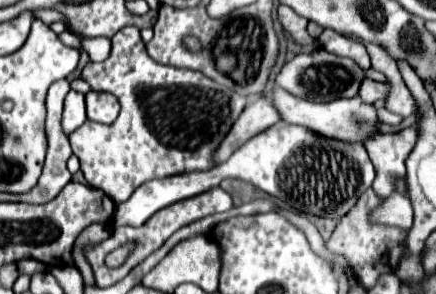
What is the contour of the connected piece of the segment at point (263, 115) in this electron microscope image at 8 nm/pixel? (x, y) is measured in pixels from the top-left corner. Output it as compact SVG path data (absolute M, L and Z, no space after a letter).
M259 97L257 101L249 103L243 109L243 113L239 115L239 119L235 121L235 127L231 127L227 139L223 139L223 145L219 145L219 151L215 153L215 165L223 163L247 139L265 131L267 127L275 125L277 121L281 121L281 117L267 97Z

